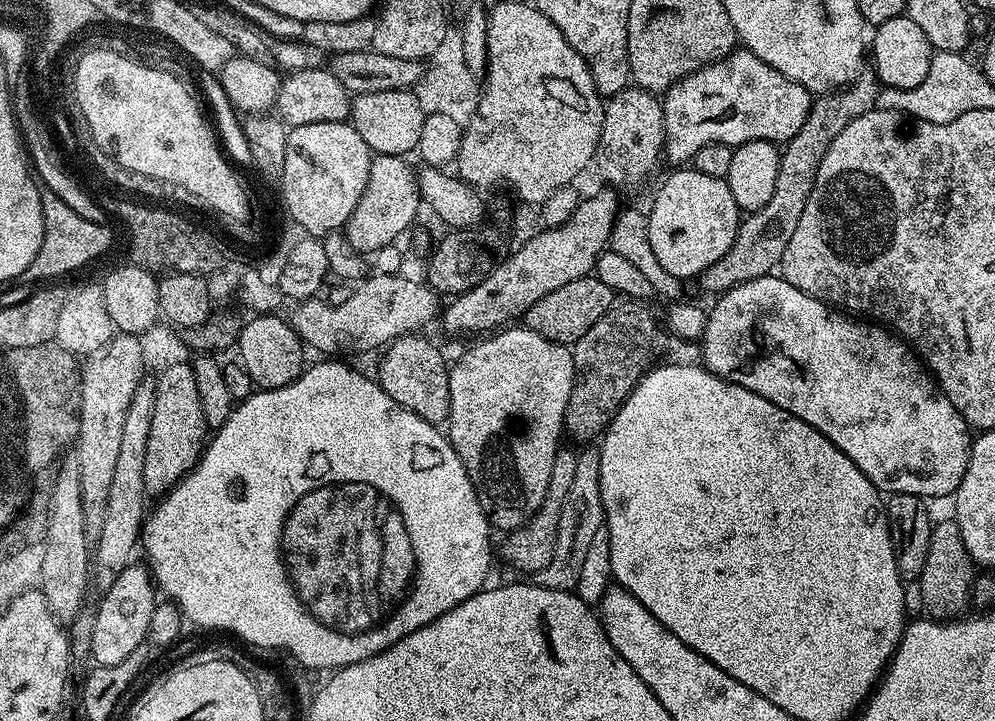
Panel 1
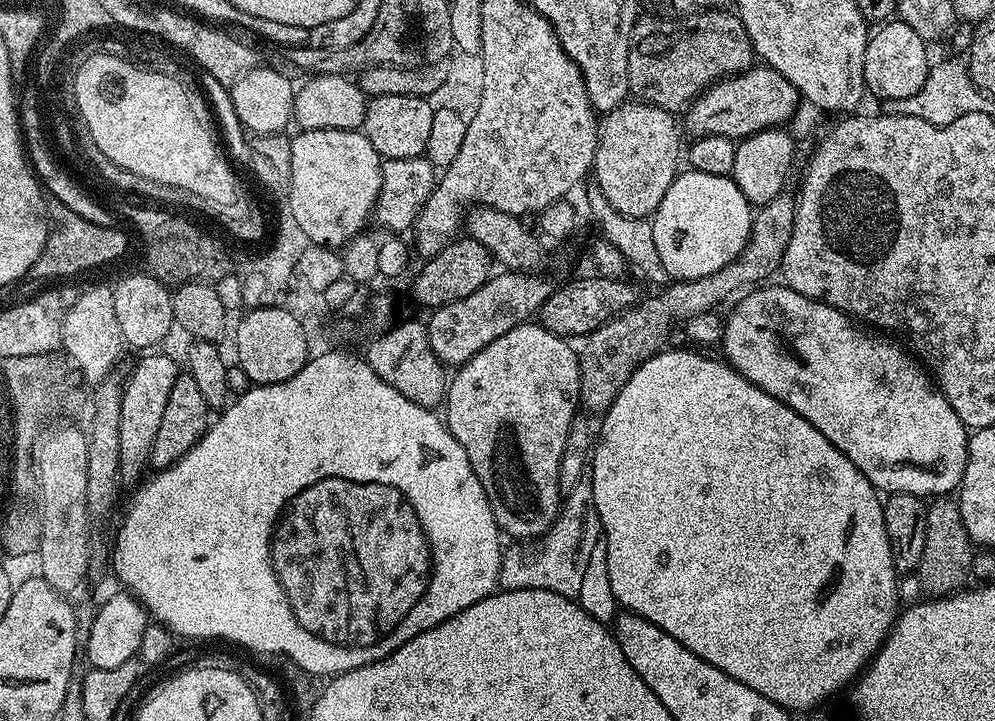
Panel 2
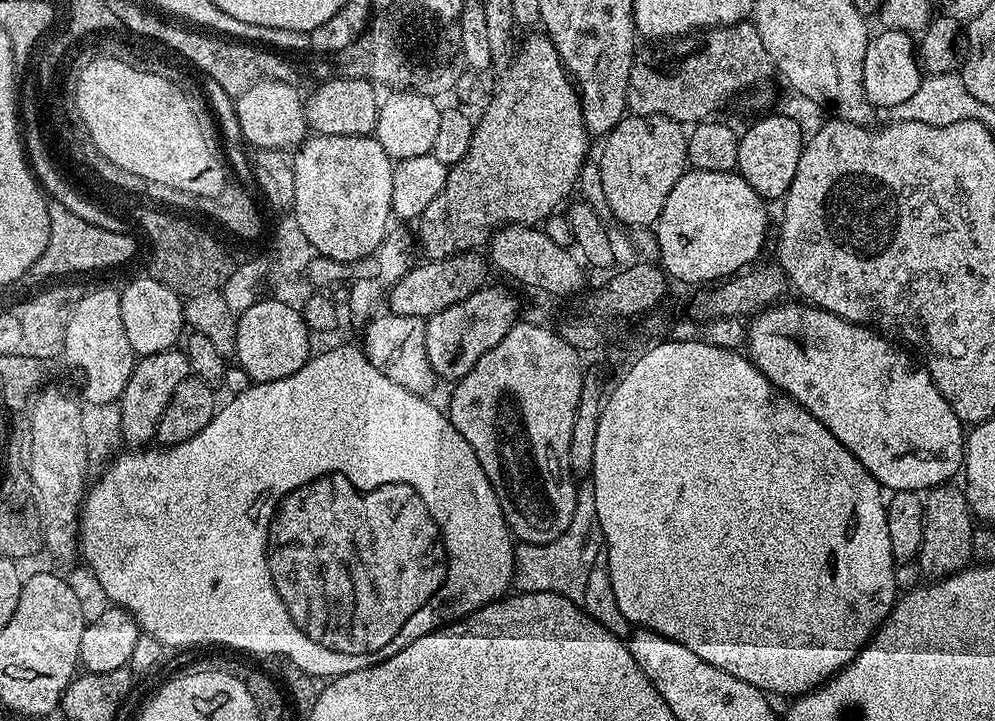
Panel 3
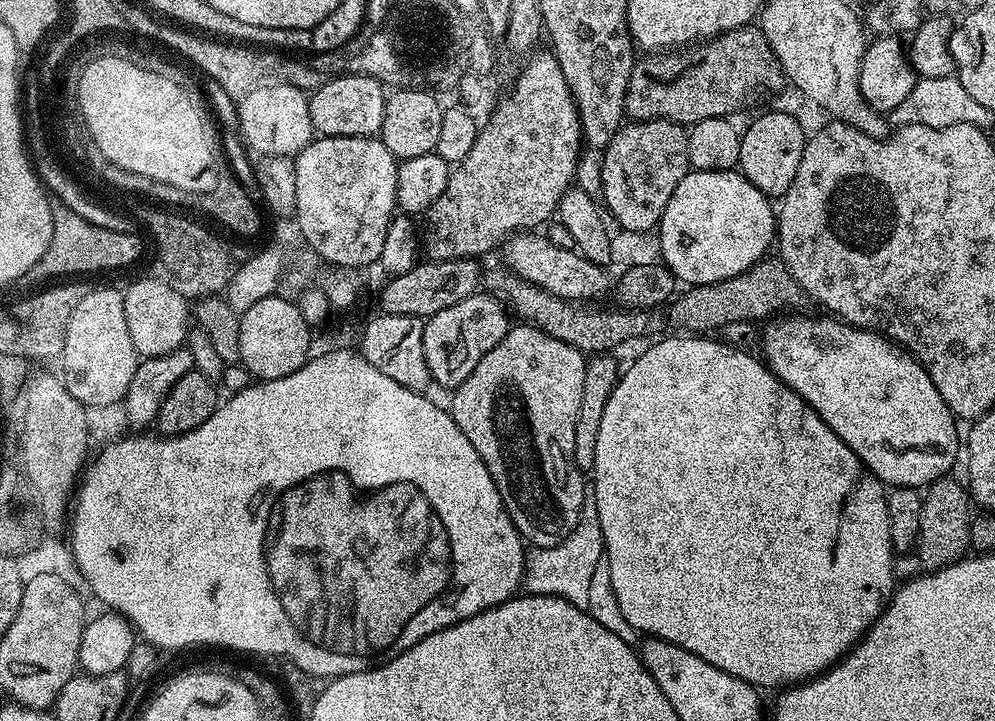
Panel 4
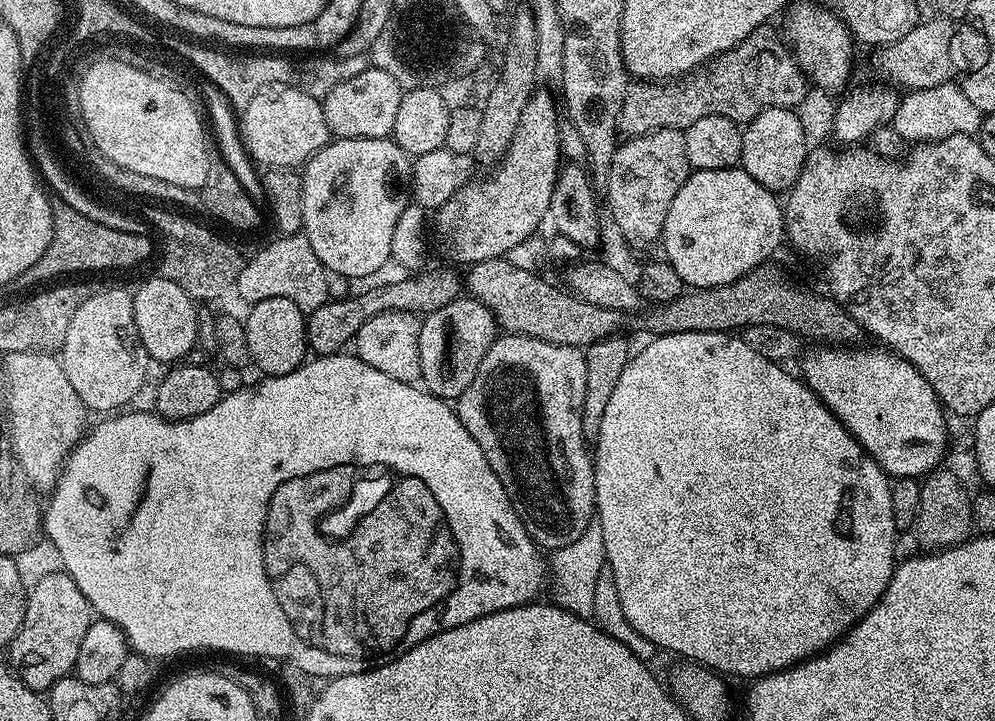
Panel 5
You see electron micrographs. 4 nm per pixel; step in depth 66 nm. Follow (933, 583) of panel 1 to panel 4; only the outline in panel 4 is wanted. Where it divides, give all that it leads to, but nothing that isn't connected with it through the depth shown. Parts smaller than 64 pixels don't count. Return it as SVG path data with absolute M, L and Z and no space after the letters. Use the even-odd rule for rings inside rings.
M941 478L927 485L922 496L920 537L916 540L914 552L920 558L923 567L928 570L944 568L953 564L955 560L964 559L970 548L971 524L974 517L970 493L961 481L959 484L952 479Z

